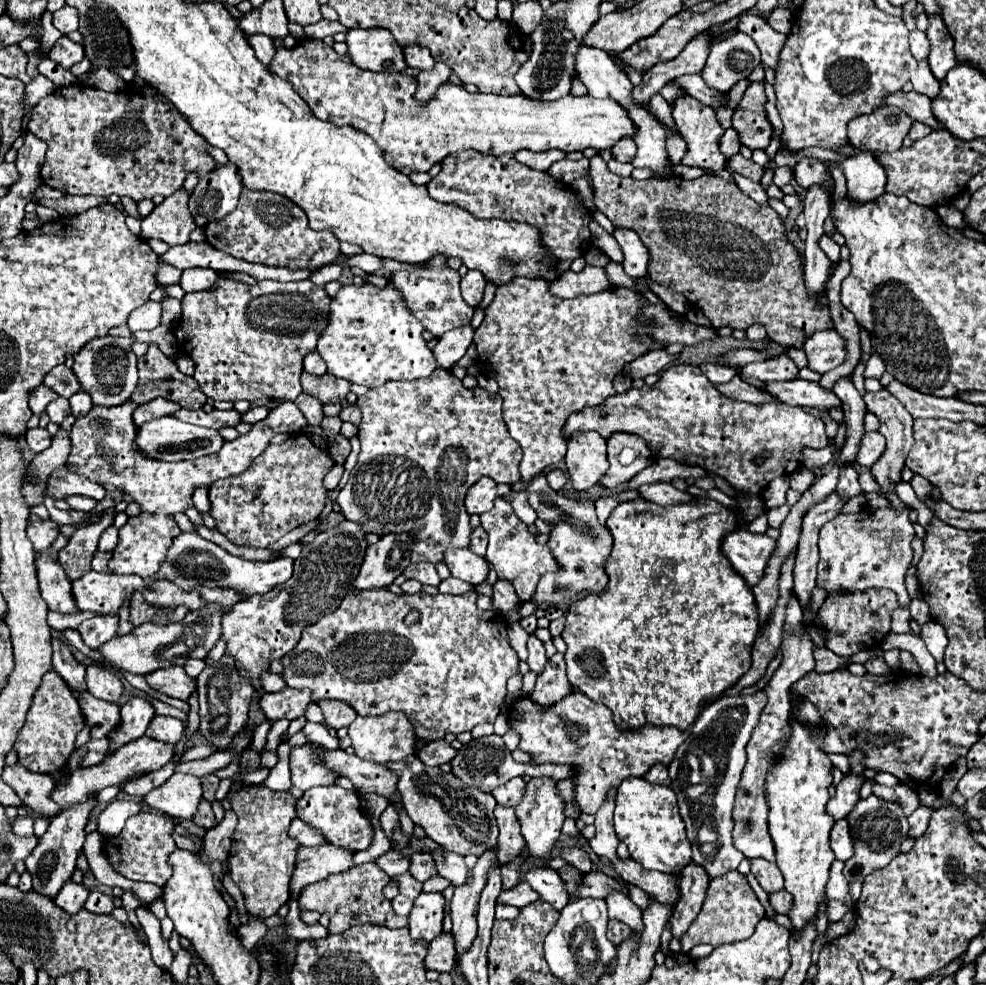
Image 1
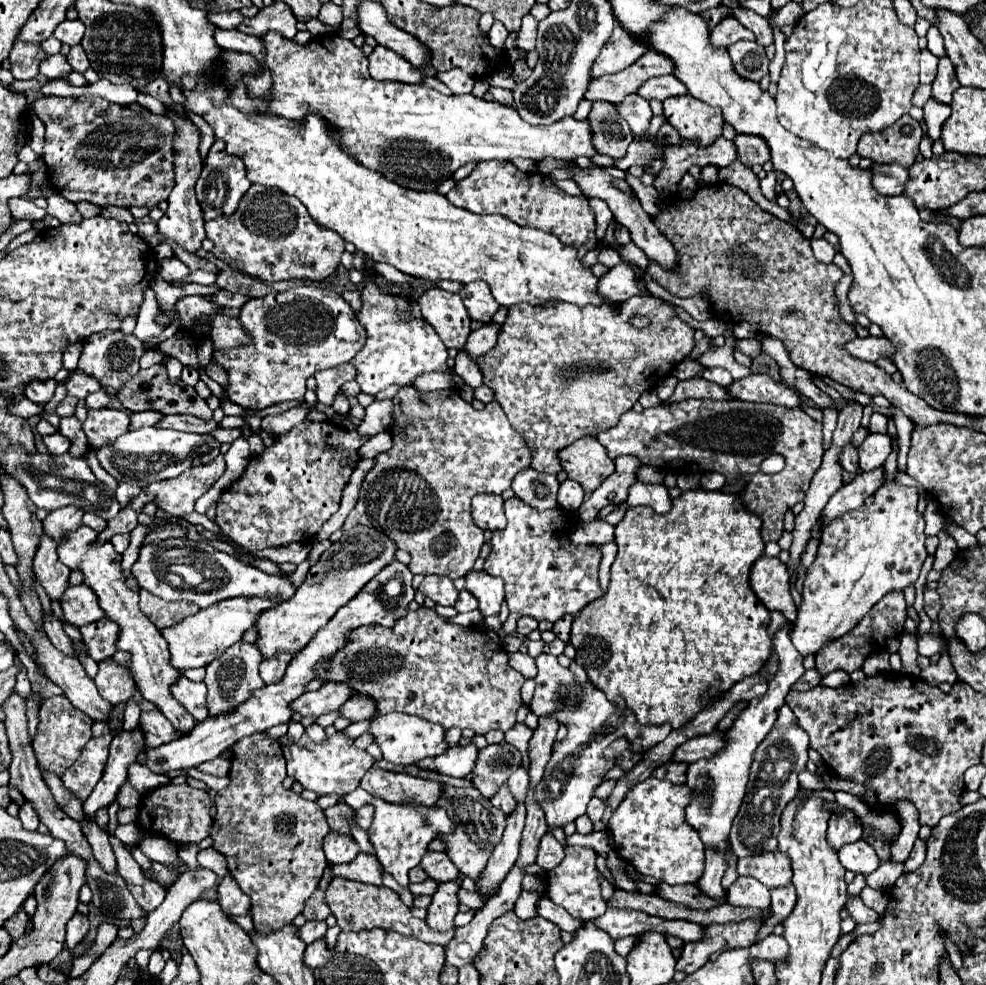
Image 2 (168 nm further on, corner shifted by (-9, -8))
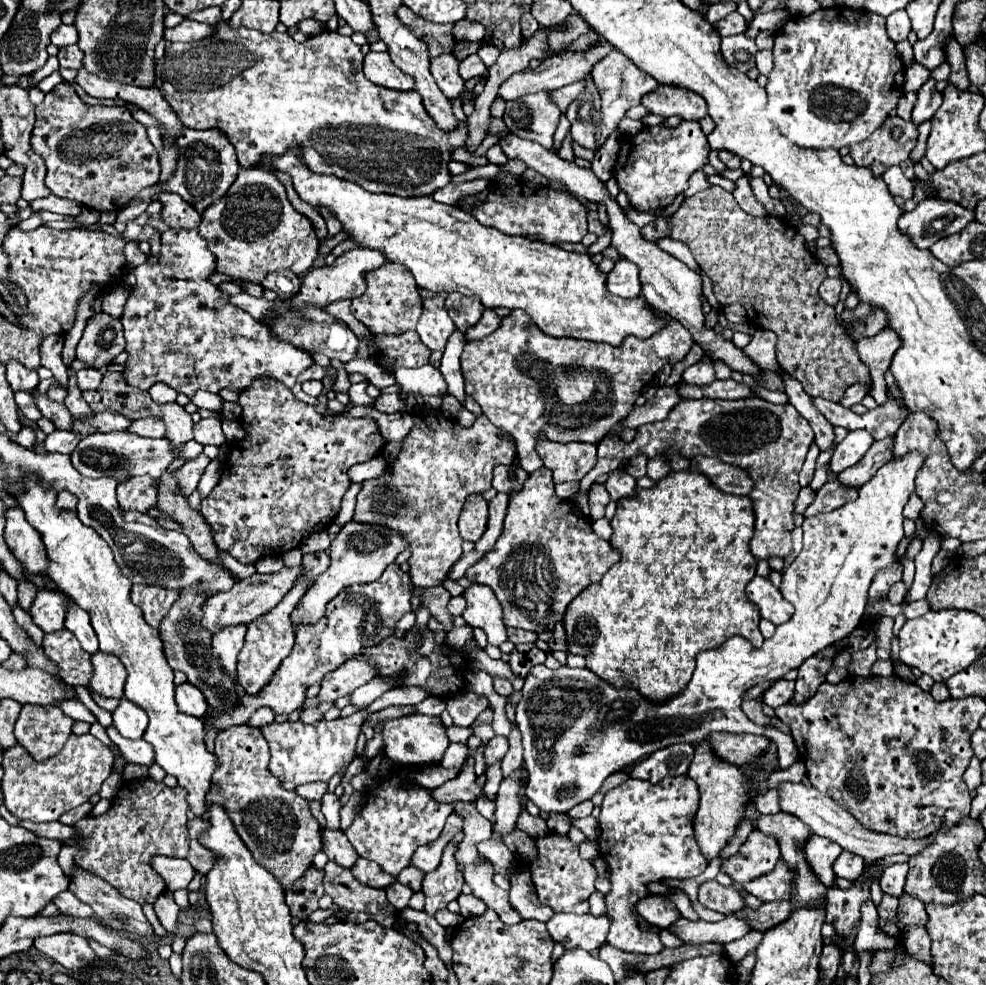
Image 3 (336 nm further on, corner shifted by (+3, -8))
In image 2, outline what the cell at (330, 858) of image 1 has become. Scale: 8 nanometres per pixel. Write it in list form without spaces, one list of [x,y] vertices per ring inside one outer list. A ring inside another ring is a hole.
[[[360,854],[356,860],[352,860],[350,864],[338,864],[334,866],[334,876],[346,876],[350,880],[358,880],[358,882],[366,882],[366,884],[374,884],[374,886],[382,886],[382,866],[376,860],[374,854]]]

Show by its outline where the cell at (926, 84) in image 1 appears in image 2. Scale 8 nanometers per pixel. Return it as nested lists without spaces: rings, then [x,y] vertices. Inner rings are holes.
[[[930,98],[930,102],[924,106],[924,122],[926,122],[928,136],[932,142],[940,140],[940,130],[942,130],[942,124],[946,122],[948,116],[950,116],[950,106],[940,104],[934,98]]]

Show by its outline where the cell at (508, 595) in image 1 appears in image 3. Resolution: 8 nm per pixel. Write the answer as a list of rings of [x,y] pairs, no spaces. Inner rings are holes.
[[[506,628],[508,632],[508,640],[514,644],[524,644],[524,642],[536,642],[536,632],[528,632],[528,630],[520,630],[520,628]]]

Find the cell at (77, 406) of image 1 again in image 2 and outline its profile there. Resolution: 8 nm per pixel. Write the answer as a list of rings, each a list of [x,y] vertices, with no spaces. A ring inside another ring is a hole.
[[[98,390],[98,392],[94,392],[94,394],[90,394],[90,396],[86,398],[86,408],[88,408],[88,410],[108,408],[110,404],[112,404],[112,398],[106,396],[106,392],[102,392],[102,390]]]

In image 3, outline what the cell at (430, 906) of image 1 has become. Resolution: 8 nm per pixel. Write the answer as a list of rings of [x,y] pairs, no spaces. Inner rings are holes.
[[[448,844],[444,848],[440,866],[424,876],[422,892],[426,896],[424,912],[428,916],[436,916],[438,910],[444,910],[452,900],[456,900],[462,894],[464,878],[454,860],[454,848],[454,844]]]

